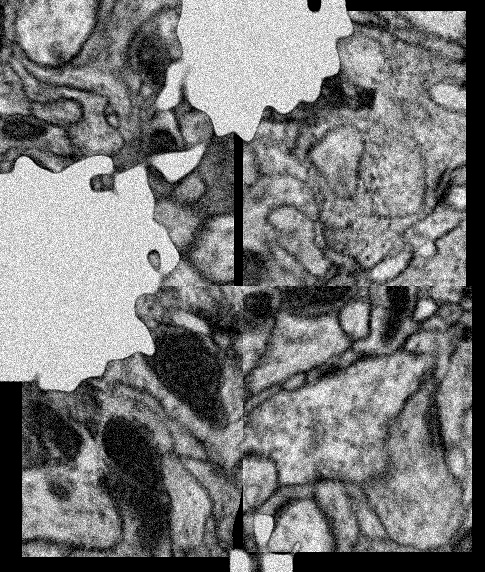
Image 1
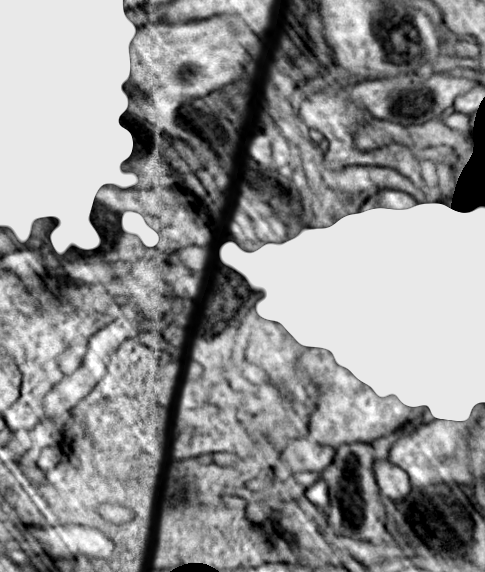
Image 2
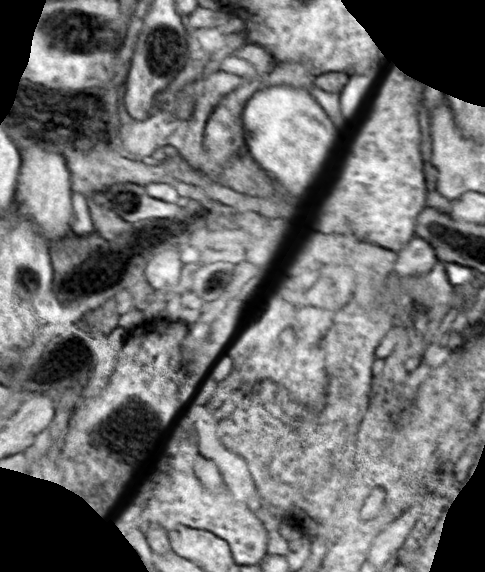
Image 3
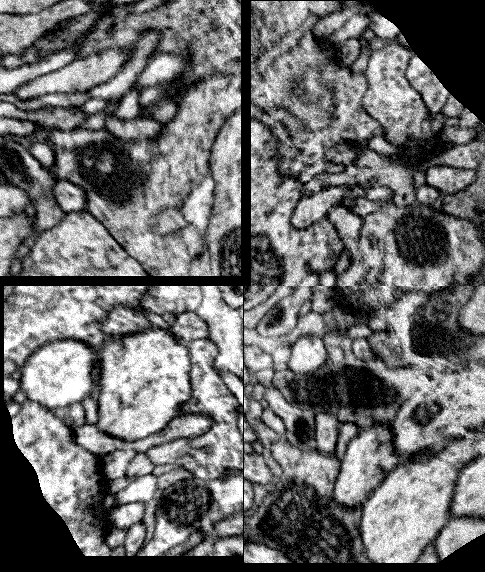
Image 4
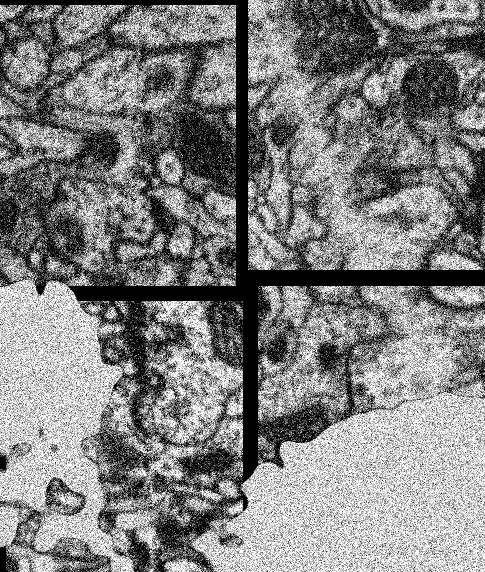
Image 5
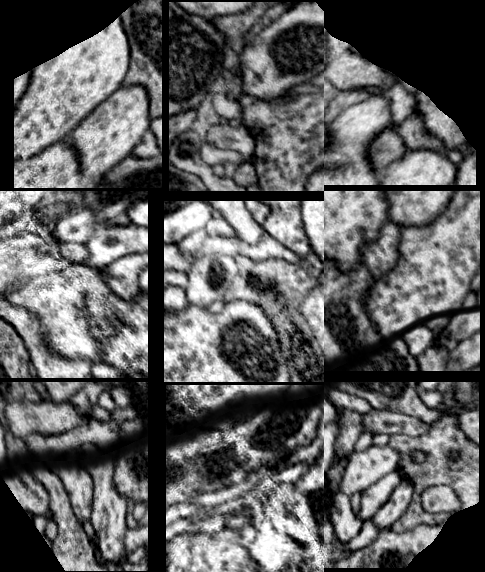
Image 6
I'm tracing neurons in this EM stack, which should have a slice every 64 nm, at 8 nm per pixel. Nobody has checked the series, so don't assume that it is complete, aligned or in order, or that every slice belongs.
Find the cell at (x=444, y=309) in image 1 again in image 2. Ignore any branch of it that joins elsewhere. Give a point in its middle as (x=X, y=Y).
(x=283, y=492)

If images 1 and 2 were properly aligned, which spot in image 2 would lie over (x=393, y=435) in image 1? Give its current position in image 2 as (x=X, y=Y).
(x=319, y=377)

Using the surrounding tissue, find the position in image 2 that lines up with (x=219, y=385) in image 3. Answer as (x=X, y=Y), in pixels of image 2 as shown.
(x=162, y=322)

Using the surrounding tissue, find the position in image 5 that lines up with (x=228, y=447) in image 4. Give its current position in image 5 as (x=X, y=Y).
(x=357, y=128)

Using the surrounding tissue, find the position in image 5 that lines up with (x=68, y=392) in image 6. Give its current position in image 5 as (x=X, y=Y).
(x=54, y=267)

